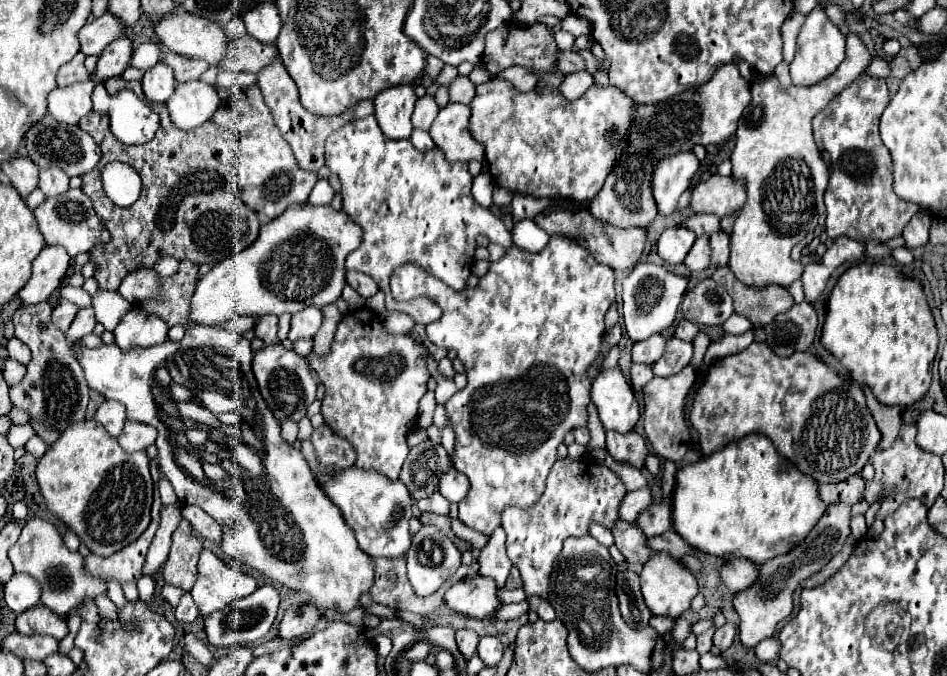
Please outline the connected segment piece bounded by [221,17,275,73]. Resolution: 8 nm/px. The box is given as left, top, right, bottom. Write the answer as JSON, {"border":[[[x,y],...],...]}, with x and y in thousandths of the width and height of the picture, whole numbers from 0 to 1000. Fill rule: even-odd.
{"border":[[[257,25],[235,34],[235,46],[242,58],[242,75],[233,93],[235,102],[242,102],[246,108],[252,108],[252,105],[273,108],[280,96],[288,90],[290,67],[271,64],[267,55],[263,55],[263,49],[259,46]],[[250,49],[259,49],[259,52],[250,55]]]}

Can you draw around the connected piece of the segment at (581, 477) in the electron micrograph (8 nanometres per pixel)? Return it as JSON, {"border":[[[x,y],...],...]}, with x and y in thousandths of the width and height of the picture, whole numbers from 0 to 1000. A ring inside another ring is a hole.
{"border":[[[597,676],[592,682],[586,682],[586,688],[582,691],[578,723],[567,747],[563,747],[561,753],[535,750],[531,756],[529,780],[535,788],[535,818],[550,848],[552,871],[556,880],[578,883],[580,851],[584,842],[584,830],[595,809],[595,800],[603,791],[618,791],[624,771],[647,780],[647,774],[654,768],[654,744],[658,732],[660,717],[643,691],[630,688],[628,682],[618,685],[618,679],[605,682]]]}

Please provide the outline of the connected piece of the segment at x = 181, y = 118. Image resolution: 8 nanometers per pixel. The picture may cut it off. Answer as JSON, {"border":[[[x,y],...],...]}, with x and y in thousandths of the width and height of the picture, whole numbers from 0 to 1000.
{"border":[[[206,117],[204,123],[185,123],[185,135],[176,158],[183,182],[189,191],[202,194],[221,179],[223,170],[229,164],[231,152],[233,146],[227,129]]]}

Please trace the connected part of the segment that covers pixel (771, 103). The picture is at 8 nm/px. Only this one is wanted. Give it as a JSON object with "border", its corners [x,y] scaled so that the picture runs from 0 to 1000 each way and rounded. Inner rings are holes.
{"border":[[[899,49],[894,55],[894,84],[886,96],[886,102],[875,111],[875,117],[861,123],[859,129],[825,129],[818,111],[812,114],[797,114],[793,126],[793,152],[787,158],[780,188],[778,188],[778,214],[772,229],[774,259],[789,265],[789,300],[778,315],[778,327],[772,345],[772,380],[770,395],[774,398],[776,410],[791,425],[806,428],[810,422],[827,422],[833,425],[837,416],[846,413],[848,392],[839,389],[833,374],[835,368],[850,357],[852,348],[863,336],[863,324],[871,315],[869,286],[875,268],[875,247],[867,235],[867,220],[859,206],[859,173],[871,161],[882,141],[886,141],[897,123],[901,123],[909,108],[913,108],[916,96],[920,93],[920,78],[916,75],[913,64],[907,52]]]}

